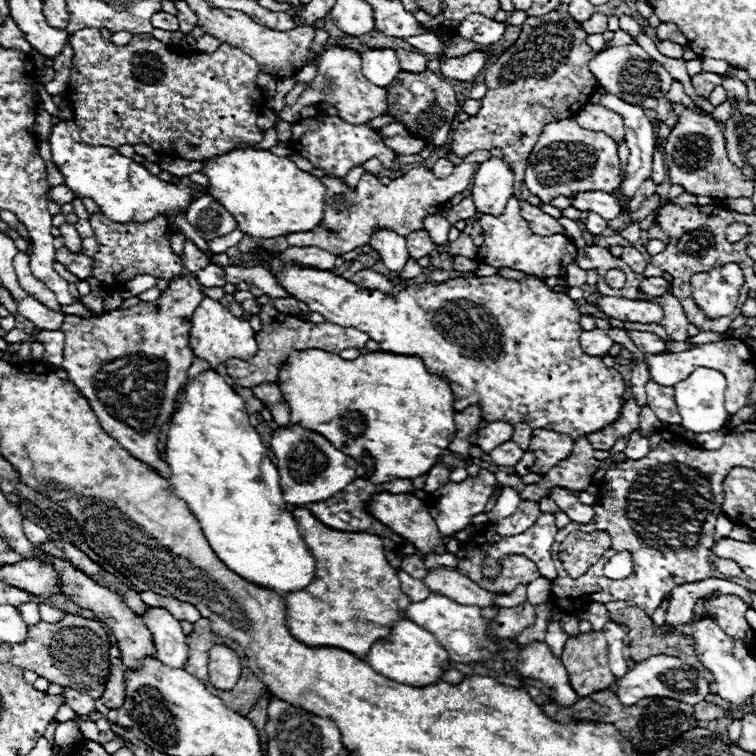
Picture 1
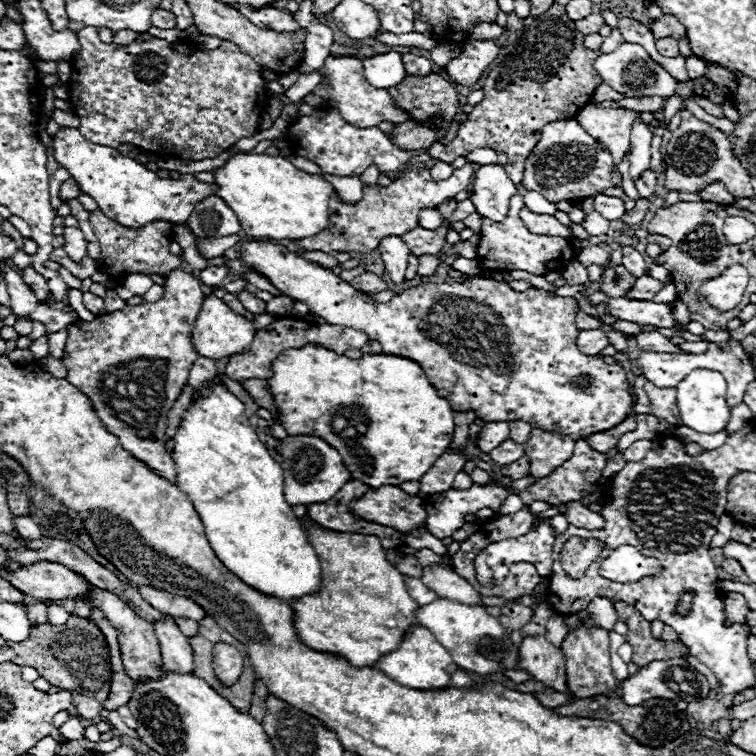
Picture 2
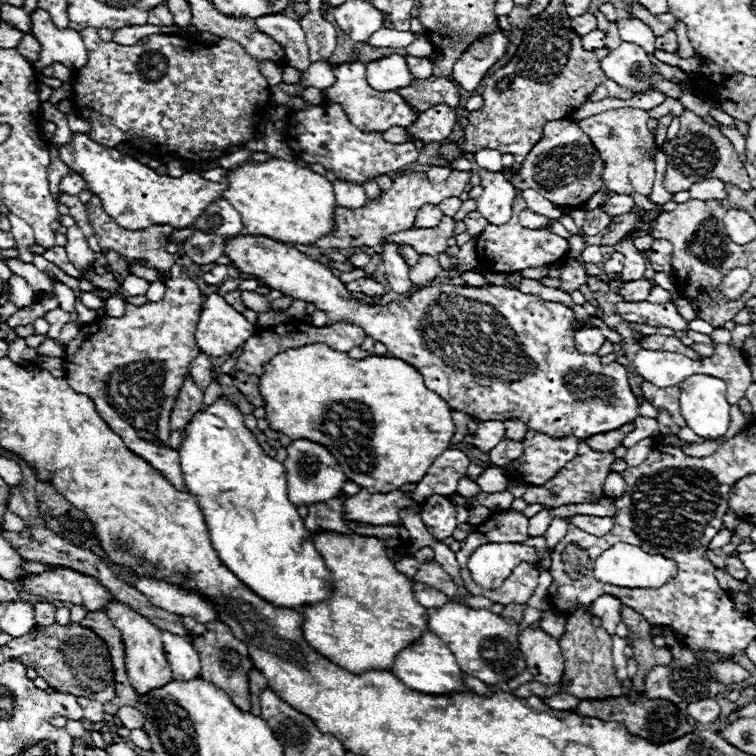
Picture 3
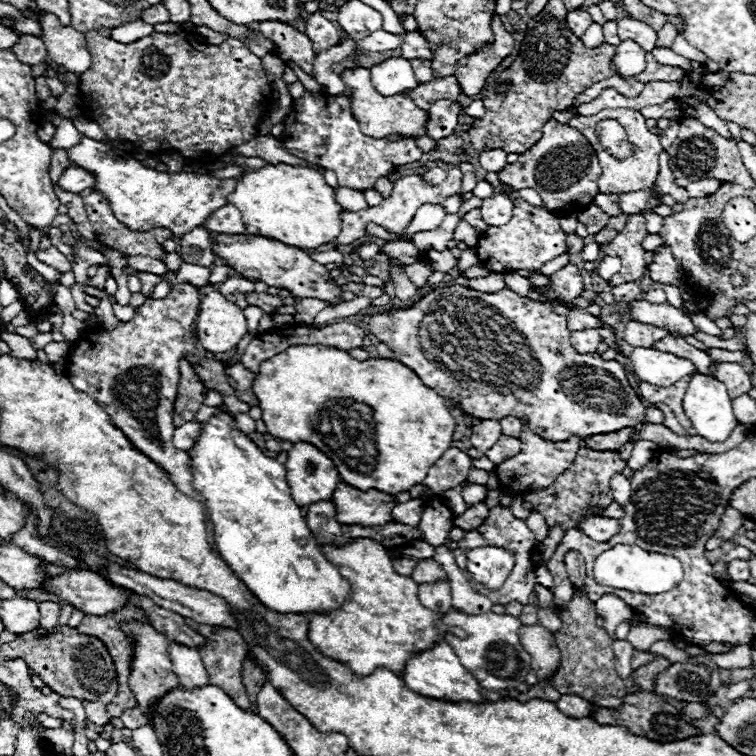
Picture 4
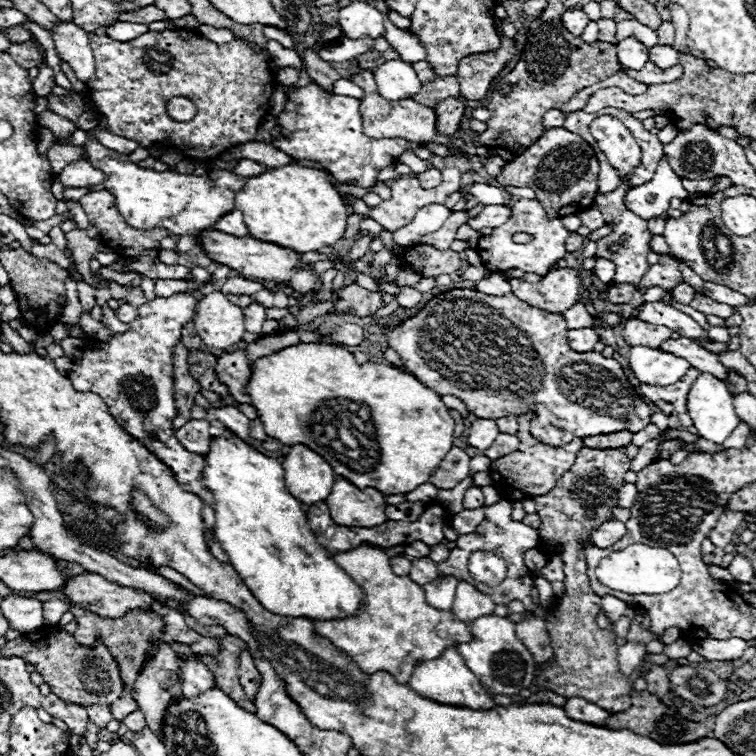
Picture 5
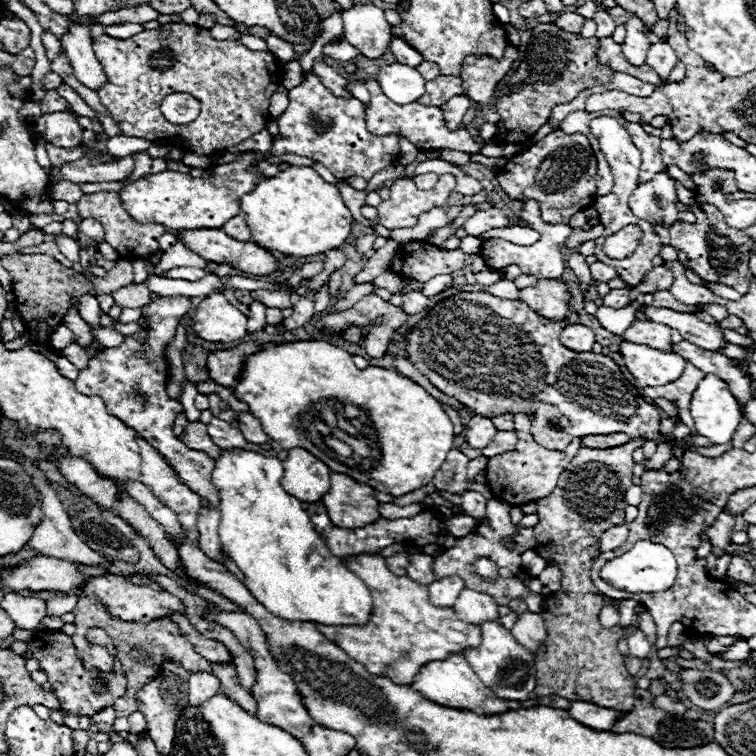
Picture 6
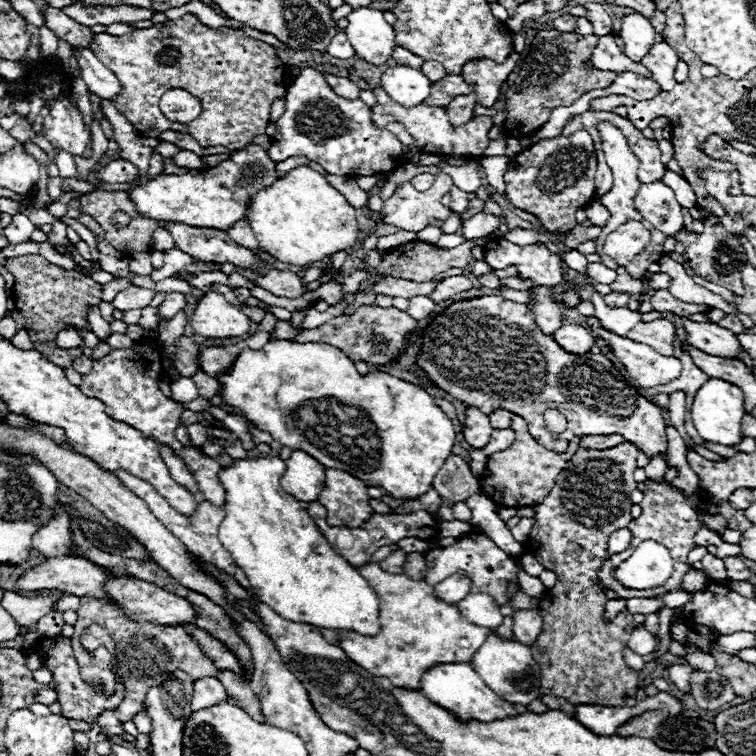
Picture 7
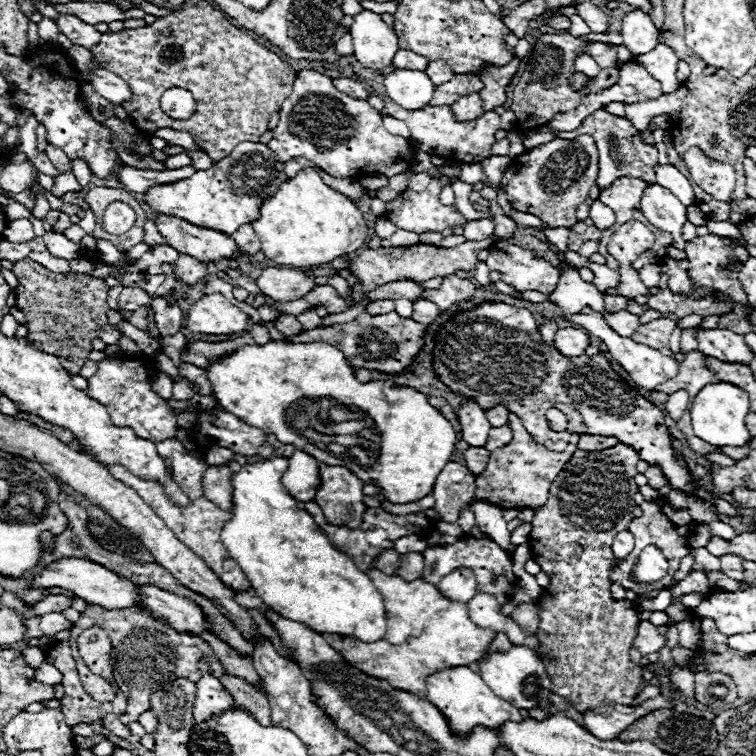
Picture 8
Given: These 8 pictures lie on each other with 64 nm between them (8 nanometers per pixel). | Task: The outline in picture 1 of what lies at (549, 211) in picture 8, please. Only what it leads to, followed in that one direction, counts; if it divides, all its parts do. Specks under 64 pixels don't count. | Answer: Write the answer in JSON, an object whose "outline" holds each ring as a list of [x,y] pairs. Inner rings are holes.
{"outline":[[[574,118],[556,120],[544,126],[524,174],[526,188],[550,204],[558,196],[572,196],[580,190],[604,190],[612,192],[620,186],[618,150],[610,136],[602,132],[590,132],[576,124]]]}

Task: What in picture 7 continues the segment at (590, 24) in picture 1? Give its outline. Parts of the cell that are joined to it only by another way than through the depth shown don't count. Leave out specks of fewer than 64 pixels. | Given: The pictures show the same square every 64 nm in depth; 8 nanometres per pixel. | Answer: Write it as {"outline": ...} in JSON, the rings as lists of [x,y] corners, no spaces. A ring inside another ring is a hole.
{"outline":[[[570,14],[558,16],[554,20],[554,28],[560,32],[574,32],[574,26],[576,26],[576,16],[570,16]]]}

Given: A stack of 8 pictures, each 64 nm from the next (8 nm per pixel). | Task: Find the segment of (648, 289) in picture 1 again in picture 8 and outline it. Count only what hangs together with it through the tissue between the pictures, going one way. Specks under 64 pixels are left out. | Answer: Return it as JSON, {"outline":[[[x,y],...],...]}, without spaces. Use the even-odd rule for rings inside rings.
{"outline":[[[610,294],[604,296],[604,310],[610,310],[610,312],[626,310],[626,304],[628,300],[624,296],[610,296]]]}

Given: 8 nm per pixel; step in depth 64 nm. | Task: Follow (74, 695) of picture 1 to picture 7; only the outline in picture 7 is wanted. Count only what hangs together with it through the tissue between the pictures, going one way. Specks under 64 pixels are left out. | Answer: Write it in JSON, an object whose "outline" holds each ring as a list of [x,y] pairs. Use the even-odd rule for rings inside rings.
{"outline":[[[106,710],[104,714],[100,714],[100,716],[96,718],[96,722],[100,724],[102,732],[104,732],[104,734],[108,734],[108,736],[112,736],[112,734],[116,734],[116,736],[122,736],[122,734],[124,734],[124,730],[122,730],[122,724],[120,724],[120,720],[116,718],[114,710]]]}

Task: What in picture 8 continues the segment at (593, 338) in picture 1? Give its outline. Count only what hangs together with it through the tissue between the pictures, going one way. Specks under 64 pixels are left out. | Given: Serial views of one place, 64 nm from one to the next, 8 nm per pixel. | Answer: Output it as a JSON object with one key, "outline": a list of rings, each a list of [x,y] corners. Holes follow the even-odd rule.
{"outline":[[[560,328],[554,340],[554,346],[560,350],[560,354],[564,354],[566,358],[574,358],[584,354],[584,350],[590,346],[590,338],[582,328]]]}

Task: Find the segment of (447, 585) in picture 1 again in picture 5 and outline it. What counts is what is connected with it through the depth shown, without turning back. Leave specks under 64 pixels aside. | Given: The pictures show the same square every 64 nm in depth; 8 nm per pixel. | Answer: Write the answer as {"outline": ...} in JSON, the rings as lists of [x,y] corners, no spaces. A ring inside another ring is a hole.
{"outline":[[[414,558],[412,560],[412,568],[410,568],[410,578],[424,586],[432,580],[436,580],[440,574],[438,574],[438,568],[436,568],[436,562],[430,560],[430,558]]]}

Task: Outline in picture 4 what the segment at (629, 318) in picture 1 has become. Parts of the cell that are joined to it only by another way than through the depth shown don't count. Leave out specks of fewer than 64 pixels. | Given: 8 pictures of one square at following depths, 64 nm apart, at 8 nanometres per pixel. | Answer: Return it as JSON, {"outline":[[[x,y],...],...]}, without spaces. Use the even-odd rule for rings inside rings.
{"outline":[[[646,300],[632,302],[628,308],[630,320],[638,320],[642,324],[652,324],[666,328],[668,332],[680,332],[682,336],[694,336],[698,330],[692,324],[690,316],[670,304],[650,304]]]}

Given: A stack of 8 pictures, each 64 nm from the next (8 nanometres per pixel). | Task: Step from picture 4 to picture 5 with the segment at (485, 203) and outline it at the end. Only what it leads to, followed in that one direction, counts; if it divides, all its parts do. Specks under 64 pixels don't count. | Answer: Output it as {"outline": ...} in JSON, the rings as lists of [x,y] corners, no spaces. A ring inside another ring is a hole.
{"outline":[[[504,204],[486,206],[474,220],[468,220],[468,226],[478,232],[482,228],[496,228],[496,226],[502,226],[510,218],[510,214],[512,214],[510,206],[504,206]]]}

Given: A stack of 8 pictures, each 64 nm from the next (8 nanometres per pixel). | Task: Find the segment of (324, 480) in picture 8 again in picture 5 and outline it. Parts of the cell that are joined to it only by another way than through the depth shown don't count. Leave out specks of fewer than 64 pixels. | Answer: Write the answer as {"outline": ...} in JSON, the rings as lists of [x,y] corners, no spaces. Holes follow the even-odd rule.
{"outline":[[[336,476],[332,494],[328,496],[332,520],[340,526],[376,526],[386,520],[384,494],[378,490],[356,490],[346,478]]]}

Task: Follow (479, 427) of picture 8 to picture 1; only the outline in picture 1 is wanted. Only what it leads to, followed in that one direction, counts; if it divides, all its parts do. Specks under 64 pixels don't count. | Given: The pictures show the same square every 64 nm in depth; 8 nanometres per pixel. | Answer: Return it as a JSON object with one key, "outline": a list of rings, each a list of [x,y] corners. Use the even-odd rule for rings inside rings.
{"outline":[[[488,422],[484,428],[478,430],[476,446],[480,446],[488,454],[496,446],[508,442],[512,438],[512,432],[514,432],[514,428],[508,422]]]}

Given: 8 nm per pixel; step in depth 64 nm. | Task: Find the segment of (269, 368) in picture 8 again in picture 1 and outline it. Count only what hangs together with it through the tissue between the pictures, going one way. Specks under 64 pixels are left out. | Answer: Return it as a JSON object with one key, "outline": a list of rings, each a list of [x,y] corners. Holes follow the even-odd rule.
{"outline":[[[294,350],[284,364],[280,364],[278,388],[290,406],[290,422],[324,434],[338,450],[344,450],[356,460],[356,476],[374,484],[386,484],[392,480],[414,480],[426,474],[438,456],[442,456],[452,442],[454,426],[454,396],[450,386],[426,372],[420,358],[408,358],[392,352],[370,352],[354,360],[328,354],[324,350]]]}

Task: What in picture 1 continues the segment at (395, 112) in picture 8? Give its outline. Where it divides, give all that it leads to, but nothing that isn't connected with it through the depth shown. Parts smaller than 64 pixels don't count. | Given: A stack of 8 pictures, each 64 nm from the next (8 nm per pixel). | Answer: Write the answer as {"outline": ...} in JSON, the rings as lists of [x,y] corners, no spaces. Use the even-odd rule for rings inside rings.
{"outline":[[[328,48],[318,62],[318,74],[314,78],[314,82],[310,84],[310,88],[296,100],[296,104],[286,106],[280,112],[280,118],[296,124],[302,116],[300,110],[304,106],[314,106],[318,102],[326,102],[330,106],[334,106],[340,114],[340,118],[344,122],[350,124],[368,124],[372,118],[376,116],[386,116],[388,112],[388,100],[386,100],[386,90],[380,86],[370,84],[364,74],[362,74],[362,66],[360,66],[360,54],[354,50],[342,50],[342,48]]]}

